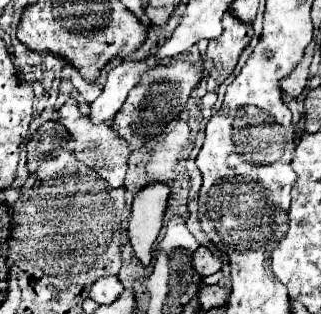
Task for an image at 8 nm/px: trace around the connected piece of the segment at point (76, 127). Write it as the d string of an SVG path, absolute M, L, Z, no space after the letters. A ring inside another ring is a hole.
M67 101L57 115L61 117L63 127L73 137L73 153L79 161L83 161L87 167L91 167L95 173L99 173L111 187L121 187L125 173L127 173L127 157L129 157L129 145L125 139L121 139L113 127L107 125L95 125L87 115L83 115L77 107L77 101Z

